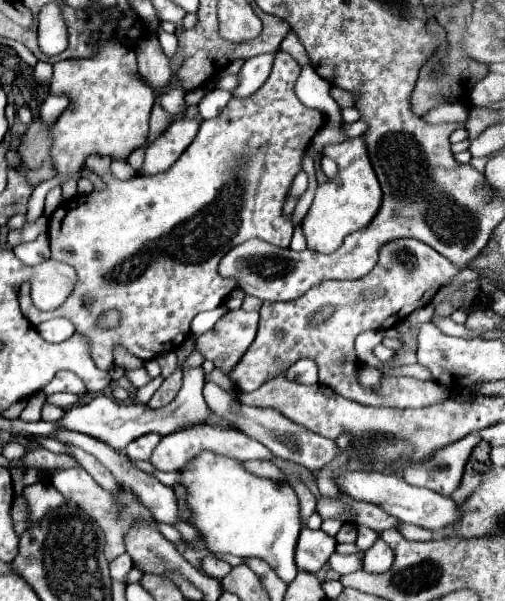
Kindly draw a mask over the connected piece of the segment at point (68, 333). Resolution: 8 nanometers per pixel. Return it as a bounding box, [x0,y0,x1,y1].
[36,319,74,343]

